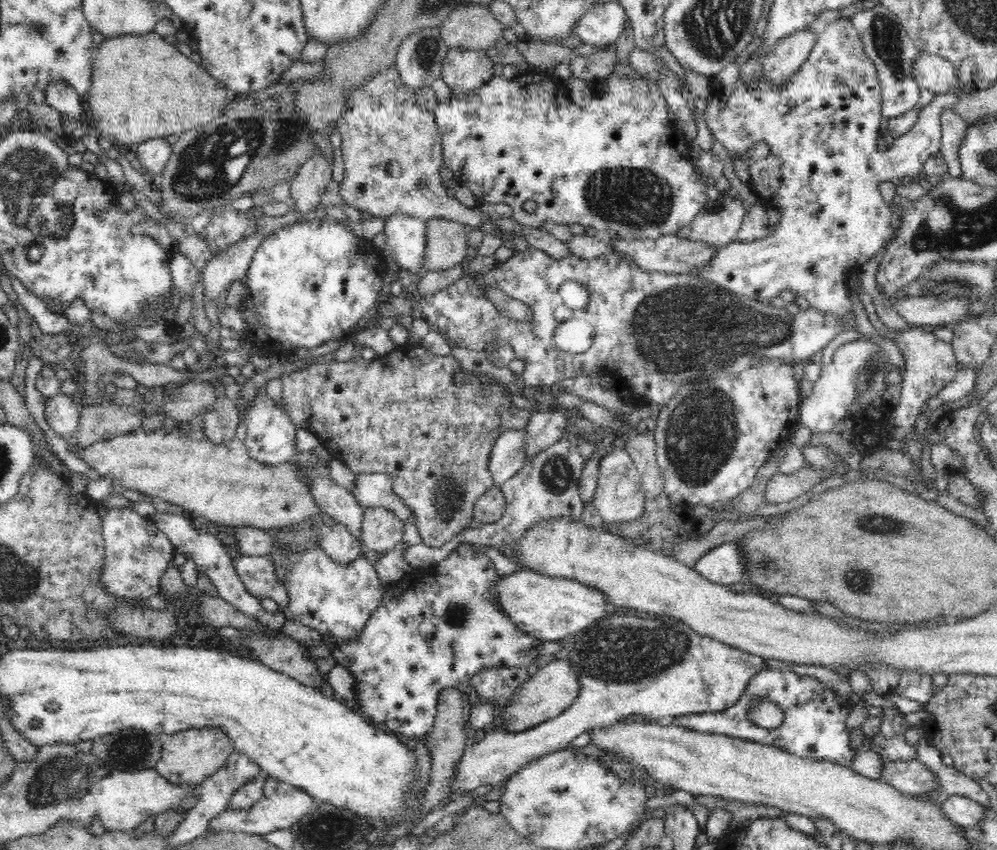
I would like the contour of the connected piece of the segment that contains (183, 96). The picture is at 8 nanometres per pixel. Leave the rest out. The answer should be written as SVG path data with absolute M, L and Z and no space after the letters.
M156 33L105 39L95 54L91 87L86 96L94 130L121 148L135 147L150 139L164 139L166 134L182 134L185 130L201 127L219 117L231 101L226 87Z

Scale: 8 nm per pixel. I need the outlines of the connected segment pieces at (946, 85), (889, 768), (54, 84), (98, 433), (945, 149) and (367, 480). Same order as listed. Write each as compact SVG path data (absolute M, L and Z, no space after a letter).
M920 53L913 66L913 79L920 88L927 88L937 94L956 93L958 100L978 90L975 84L957 79L956 68L952 62L936 53Z
M918 759L888 761L881 779L894 785L896 790L912 796L928 796L940 790L935 774Z
M59 78L50 82L45 89L46 102L52 108L60 112L60 116L68 116L73 120L83 122L81 96L75 88L67 85L67 82L60 81Z
M104 404L102 408L82 408L79 428L76 432L76 445L80 449L105 440L106 437L118 437L121 433L140 430L142 419L133 408L120 408Z
M948 106L940 112L940 127L942 127L940 154L948 167L948 176L963 178L958 150L964 140L969 124L955 113L953 106Z
M388 473L358 476L352 494L364 508L384 507L392 511L402 523L411 522L415 525L416 517L411 508L394 493L392 477Z

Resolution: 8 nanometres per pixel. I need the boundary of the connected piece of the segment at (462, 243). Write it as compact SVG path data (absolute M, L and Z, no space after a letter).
M436 218L428 220L425 244L425 260L422 271L446 270L460 265L468 250L465 225Z

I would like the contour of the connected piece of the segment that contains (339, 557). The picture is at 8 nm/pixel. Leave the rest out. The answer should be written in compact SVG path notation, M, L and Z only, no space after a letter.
M330 523L329 529L318 544L336 564L352 564L361 556L361 546L342 523Z

